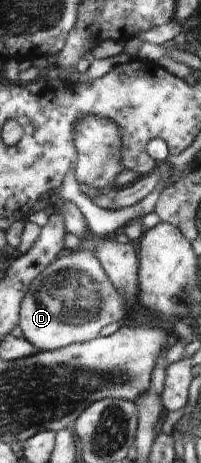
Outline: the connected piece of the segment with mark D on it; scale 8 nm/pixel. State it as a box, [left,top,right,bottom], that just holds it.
[18,248,129,350]

